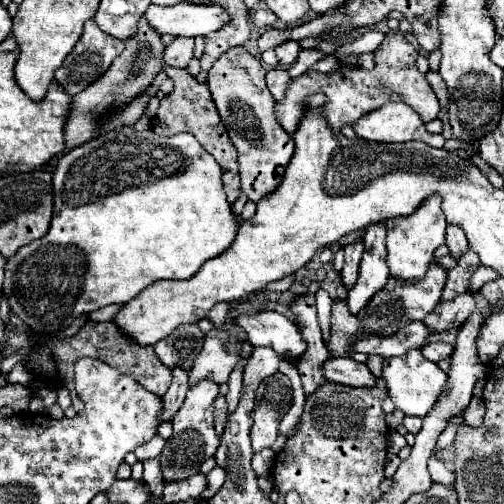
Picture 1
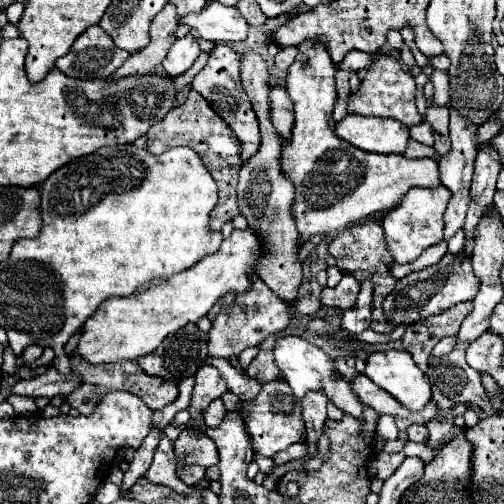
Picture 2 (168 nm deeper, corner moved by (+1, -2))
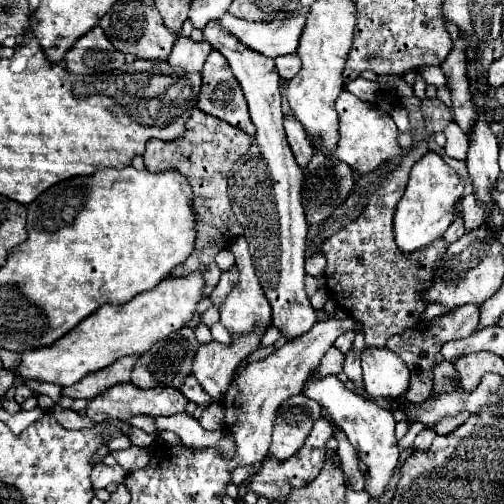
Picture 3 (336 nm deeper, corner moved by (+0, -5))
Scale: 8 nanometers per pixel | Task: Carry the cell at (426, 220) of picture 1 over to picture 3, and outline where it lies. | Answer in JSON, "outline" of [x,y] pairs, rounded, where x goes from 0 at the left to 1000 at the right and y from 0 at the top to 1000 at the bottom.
{"outline":[[[849,300],[817,331],[806,379],[786,407],[782,470],[790,494],[802,502],[817,502],[873,474],[889,454],[889,446],[897,442],[897,415],[901,403],[913,395],[917,379],[921,379],[921,355],[905,339],[897,339],[869,304]]]}

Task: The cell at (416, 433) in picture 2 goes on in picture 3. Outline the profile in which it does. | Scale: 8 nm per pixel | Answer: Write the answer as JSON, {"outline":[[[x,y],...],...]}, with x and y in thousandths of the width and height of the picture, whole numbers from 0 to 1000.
{"outline":[[[841,851],[841,855],[833,855],[829,863],[825,863],[825,875],[821,875],[821,891],[829,895],[829,891],[853,891],[853,883],[857,883],[857,871],[865,867],[865,859],[857,855],[857,851]]]}

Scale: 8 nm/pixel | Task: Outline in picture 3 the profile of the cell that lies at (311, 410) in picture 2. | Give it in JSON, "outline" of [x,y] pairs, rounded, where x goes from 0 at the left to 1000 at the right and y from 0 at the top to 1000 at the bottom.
{"outline":[[[635,827],[623,847],[619,847],[619,859],[615,867],[607,871],[603,887],[583,903],[583,907],[571,907],[567,915],[552,915],[544,907],[532,907],[524,915],[524,931],[516,938],[508,938],[500,946],[500,954],[492,958],[492,966],[508,978],[508,982],[524,982],[532,986],[532,994],[567,994],[571,978],[579,966],[595,966],[595,962],[607,962],[611,954],[627,950],[635,931],[643,927],[643,911],[647,911],[647,875],[659,867],[663,851],[659,851],[659,839],[647,831],[647,827]]]}

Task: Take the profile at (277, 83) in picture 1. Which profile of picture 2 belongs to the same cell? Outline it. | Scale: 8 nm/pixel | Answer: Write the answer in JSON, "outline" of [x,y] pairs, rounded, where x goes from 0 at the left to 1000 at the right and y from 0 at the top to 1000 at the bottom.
{"outline":[[[538,175],[538,242],[550,258],[550,266],[558,266],[565,274],[565,286],[577,282],[577,258],[581,258],[581,202],[569,187],[565,175]]]}

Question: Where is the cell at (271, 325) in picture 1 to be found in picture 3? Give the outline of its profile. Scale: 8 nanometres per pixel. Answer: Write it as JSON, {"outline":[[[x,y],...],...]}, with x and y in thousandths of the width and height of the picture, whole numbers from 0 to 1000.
{"outline":[[[623,732],[623,740],[615,740],[599,780],[607,788],[631,796],[655,819],[659,835],[687,855],[687,867],[702,883],[714,915],[722,915],[730,923],[726,974],[738,986],[754,986],[762,966],[770,962],[770,954],[790,923],[790,907],[794,907],[794,895],[786,887],[786,867],[782,867],[786,835],[778,831],[778,819],[770,812],[754,808],[742,792],[730,792],[722,784],[710,784],[710,780],[687,772],[687,764],[667,744],[635,748],[631,732]]]}

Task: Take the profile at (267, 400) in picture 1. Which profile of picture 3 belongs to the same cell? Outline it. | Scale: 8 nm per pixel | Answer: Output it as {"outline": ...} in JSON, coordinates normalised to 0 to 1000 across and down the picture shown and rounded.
{"outline":[[[599,780],[575,788],[567,800],[575,800],[575,812],[552,815],[536,879],[536,899],[548,911],[579,907],[607,879],[607,867],[639,815],[627,796],[615,796]]]}

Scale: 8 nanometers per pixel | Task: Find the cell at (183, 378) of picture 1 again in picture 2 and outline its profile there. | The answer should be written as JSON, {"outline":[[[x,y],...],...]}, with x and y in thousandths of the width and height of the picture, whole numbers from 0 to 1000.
{"outline":[[[300,853],[296,865],[288,869],[288,877],[280,881],[280,889],[272,889],[264,913],[256,917],[256,933],[252,933],[248,944],[244,944],[240,980],[252,976],[252,972],[292,937],[292,929],[296,929],[296,921],[300,921],[300,913],[304,913],[308,889],[312,889],[312,881],[315,881],[315,865],[319,865],[315,853]]]}

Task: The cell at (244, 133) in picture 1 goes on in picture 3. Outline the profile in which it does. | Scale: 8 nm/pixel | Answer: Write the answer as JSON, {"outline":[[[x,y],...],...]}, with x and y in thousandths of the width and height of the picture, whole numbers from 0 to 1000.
{"outline":[[[429,97],[417,101],[417,109],[405,125],[405,137],[401,137],[401,173],[397,173],[397,188],[393,188],[393,216],[480,256],[496,272],[508,268],[504,244],[496,240],[496,228],[492,228],[492,208],[488,208],[488,196],[480,188],[480,177],[476,177],[468,153],[460,149],[448,113],[440,113],[440,105],[433,105]]]}

